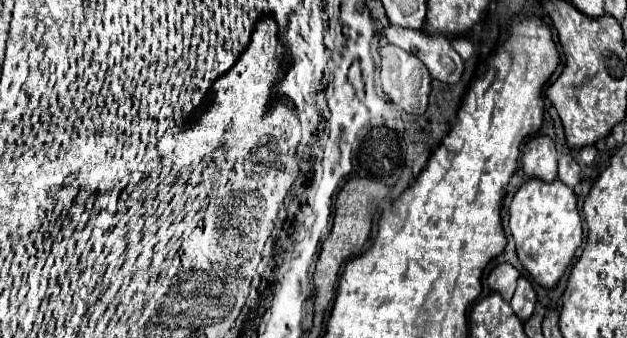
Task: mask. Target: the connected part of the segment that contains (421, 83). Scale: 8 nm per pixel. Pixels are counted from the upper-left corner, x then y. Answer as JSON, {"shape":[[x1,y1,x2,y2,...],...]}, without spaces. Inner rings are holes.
{"shape":[[386,44,380,50,380,54,382,54,382,74,380,74,380,78,382,78,384,94,408,114,424,114,426,108,428,108,428,96,432,92,432,78,430,78,428,68,414,54,406,52,398,46,392,46,392,44]]}

